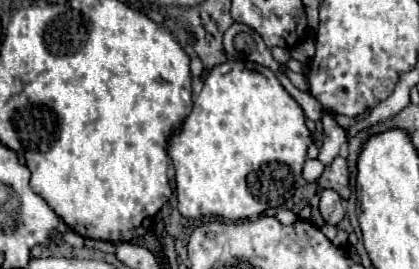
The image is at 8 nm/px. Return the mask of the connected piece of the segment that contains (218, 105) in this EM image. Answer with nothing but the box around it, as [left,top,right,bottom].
[168,60,312,220]

